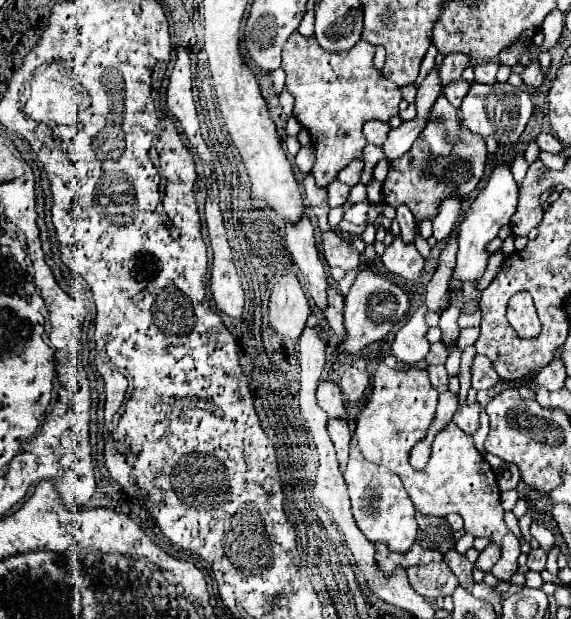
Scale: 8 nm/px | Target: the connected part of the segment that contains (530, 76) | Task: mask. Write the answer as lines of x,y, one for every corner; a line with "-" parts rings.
532,59
528,65
520,65
520,63
514,65
512,67
512,73
520,73
520,77
524,79
524,83
534,85
534,87
538,87
542,83
542,77
544,77
538,59

